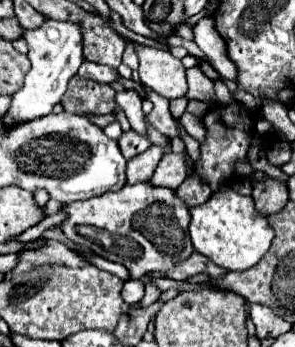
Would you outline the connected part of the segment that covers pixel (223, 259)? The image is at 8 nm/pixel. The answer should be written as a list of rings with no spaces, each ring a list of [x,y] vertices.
[[[234,189],[212,193],[212,197],[204,205],[192,207],[190,213],[192,221],[188,233],[194,249],[226,271],[246,271],[254,267],[270,249],[270,243],[274,239],[274,229],[270,227],[266,215],[256,211],[254,199],[244,197]]]

